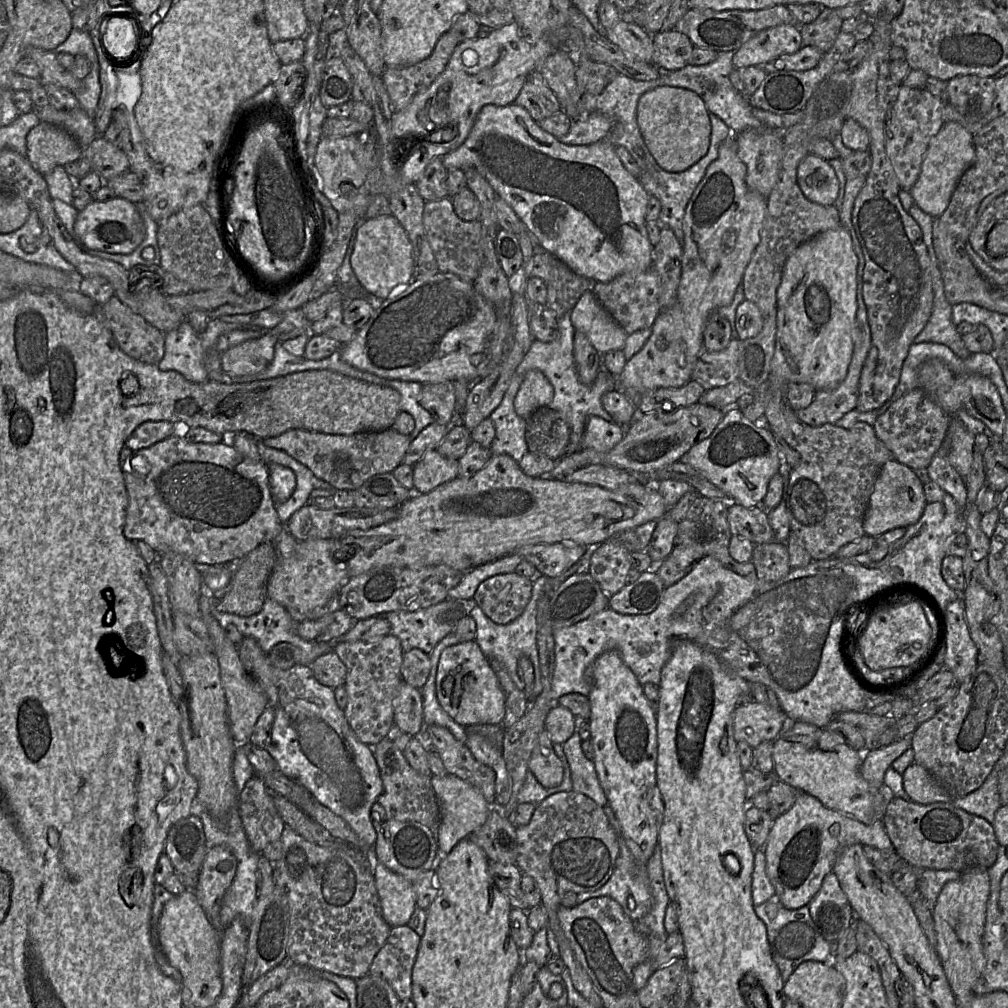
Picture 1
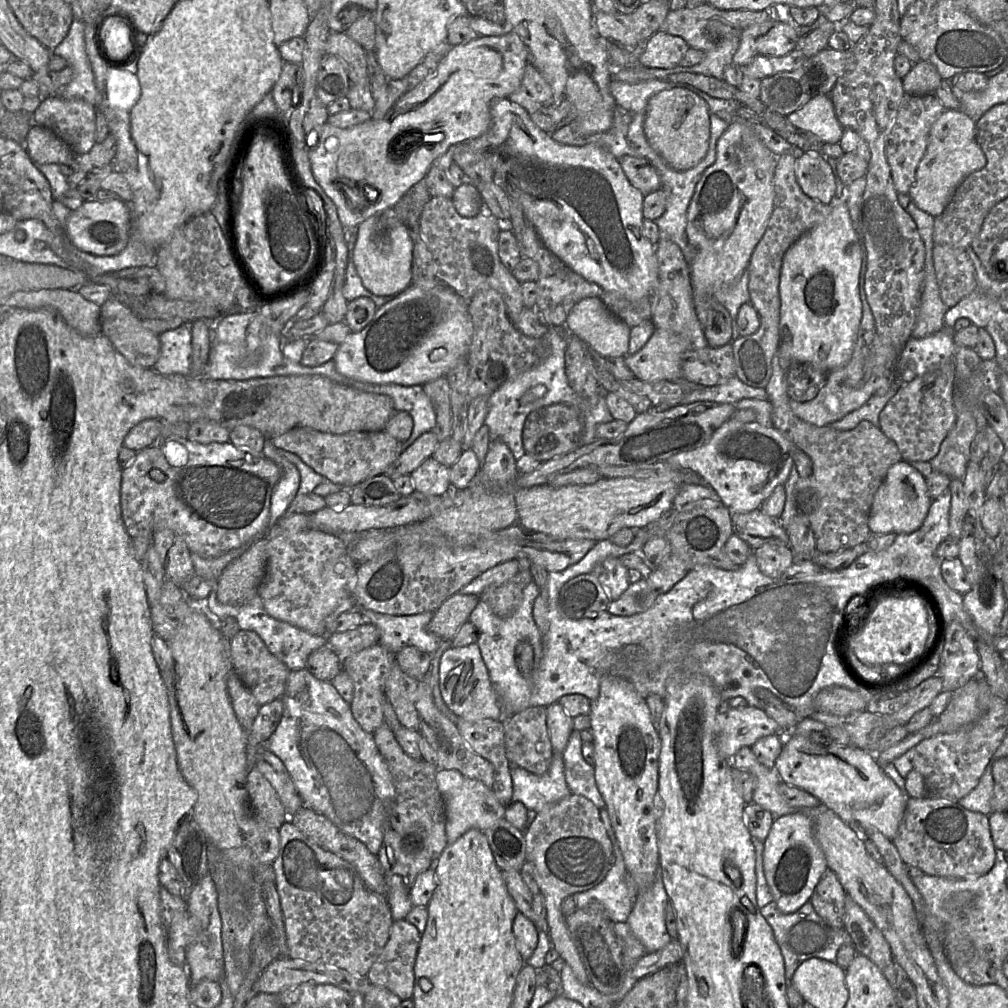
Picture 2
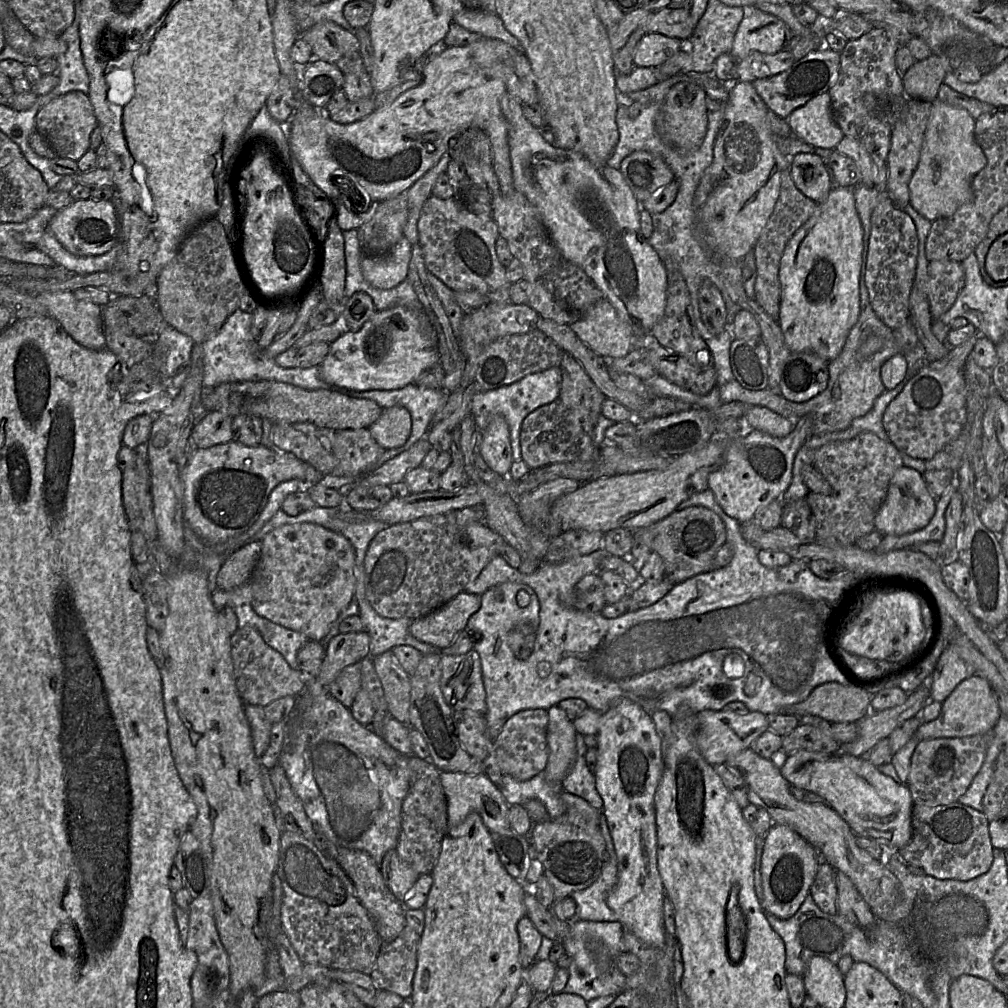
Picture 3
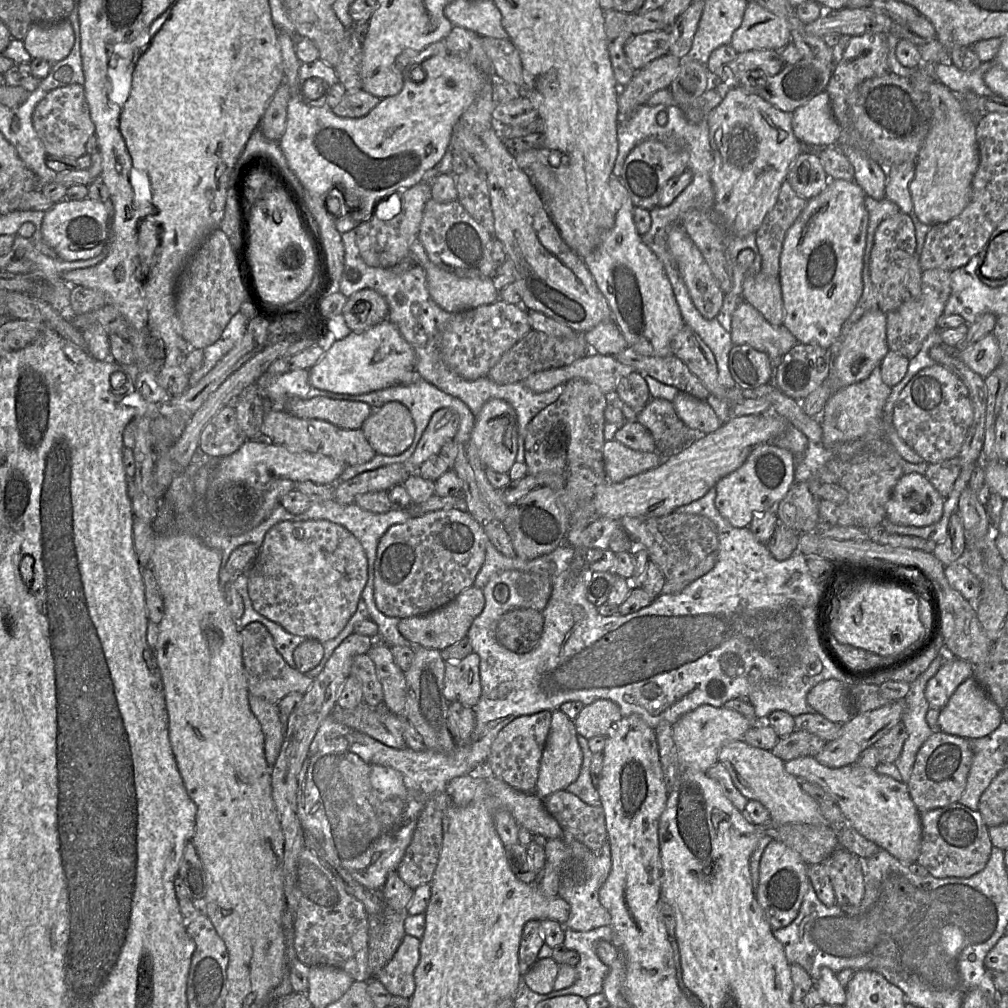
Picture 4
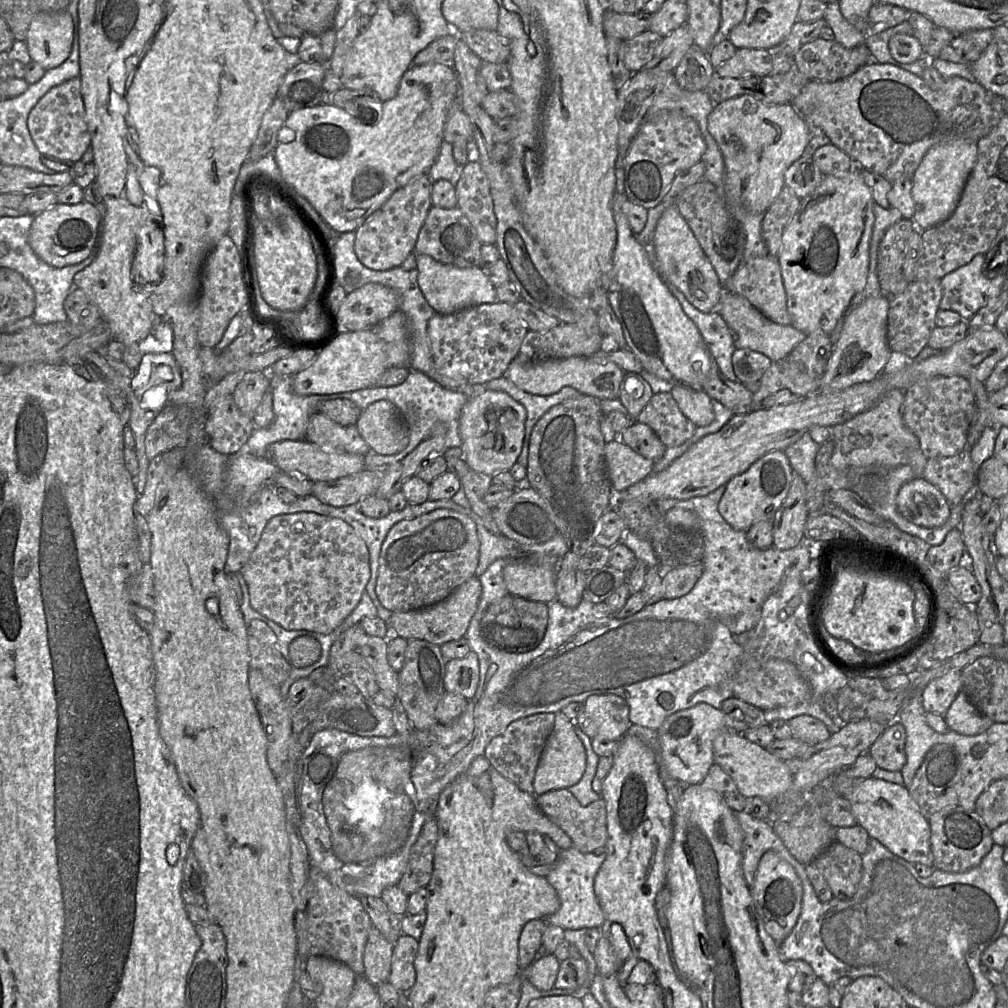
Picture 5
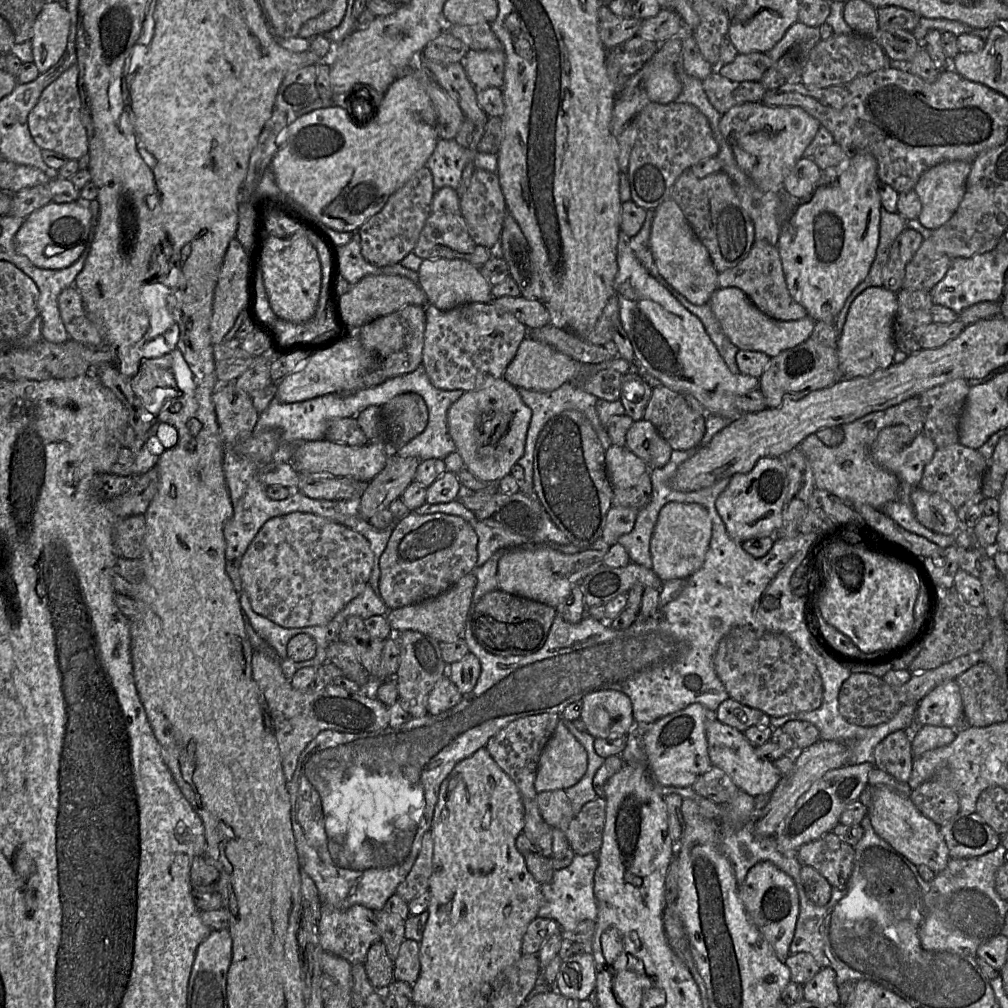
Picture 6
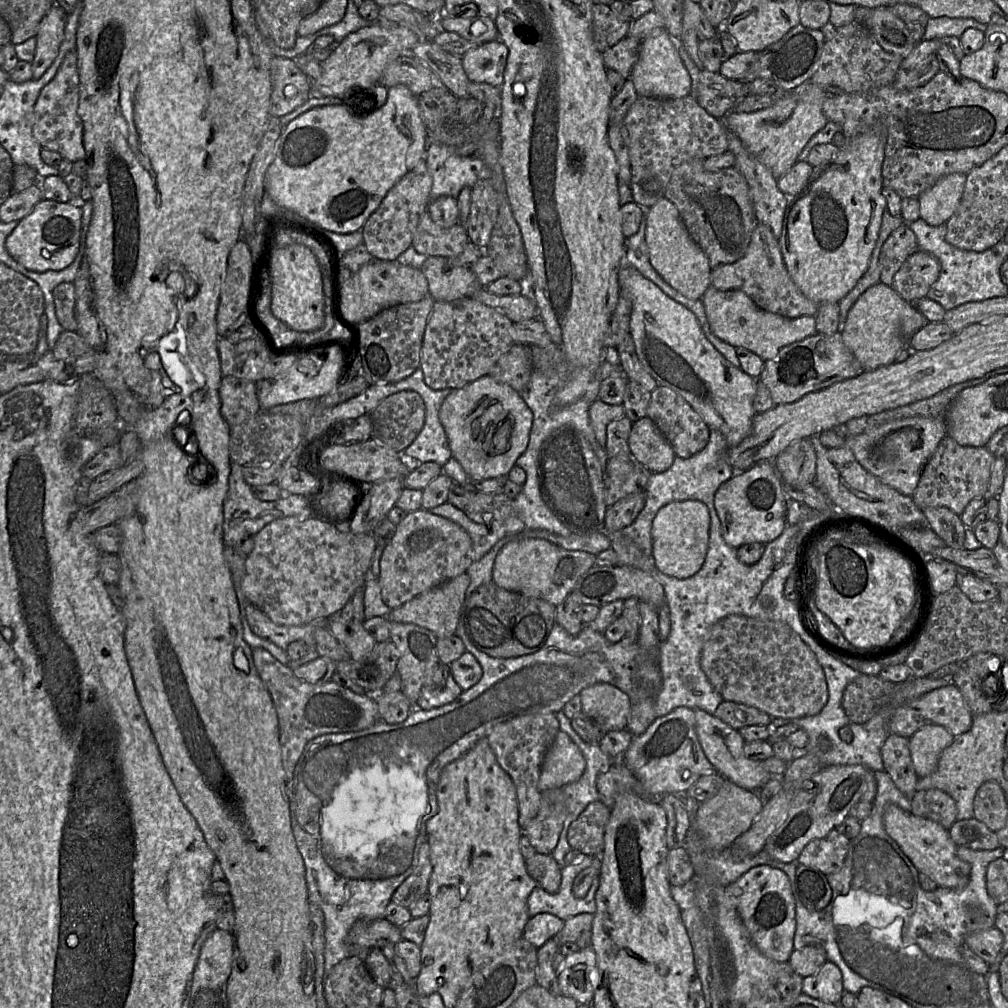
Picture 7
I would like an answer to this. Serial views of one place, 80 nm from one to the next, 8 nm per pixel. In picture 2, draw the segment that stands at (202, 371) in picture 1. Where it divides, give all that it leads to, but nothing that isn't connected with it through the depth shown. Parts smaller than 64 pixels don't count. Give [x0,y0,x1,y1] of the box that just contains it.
[153,324,192,376]

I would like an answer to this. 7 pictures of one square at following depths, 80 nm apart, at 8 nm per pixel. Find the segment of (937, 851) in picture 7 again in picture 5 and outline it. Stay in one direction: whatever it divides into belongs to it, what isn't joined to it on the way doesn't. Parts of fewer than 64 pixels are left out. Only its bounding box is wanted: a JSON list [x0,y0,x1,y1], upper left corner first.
[845,776,933,866]

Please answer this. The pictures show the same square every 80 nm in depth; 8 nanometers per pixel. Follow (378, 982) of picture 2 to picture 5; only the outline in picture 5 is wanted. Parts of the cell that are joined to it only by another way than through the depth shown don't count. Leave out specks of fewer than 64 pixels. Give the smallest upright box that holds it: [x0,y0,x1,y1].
[388,934,419,993]

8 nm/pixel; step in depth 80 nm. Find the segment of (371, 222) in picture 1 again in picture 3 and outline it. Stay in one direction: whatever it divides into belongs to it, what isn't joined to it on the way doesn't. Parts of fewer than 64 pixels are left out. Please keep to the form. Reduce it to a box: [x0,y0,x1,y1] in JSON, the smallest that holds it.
[362,236,412,288]

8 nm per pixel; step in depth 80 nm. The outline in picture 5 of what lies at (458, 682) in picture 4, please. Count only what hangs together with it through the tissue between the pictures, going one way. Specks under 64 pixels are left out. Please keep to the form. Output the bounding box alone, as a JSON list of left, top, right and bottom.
[445,650,479,700]

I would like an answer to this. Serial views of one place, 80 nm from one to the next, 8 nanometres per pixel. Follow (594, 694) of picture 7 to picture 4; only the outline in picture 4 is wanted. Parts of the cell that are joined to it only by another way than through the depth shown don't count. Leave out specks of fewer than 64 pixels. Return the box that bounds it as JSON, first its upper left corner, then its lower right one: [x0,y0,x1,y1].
[573,699,622,739]

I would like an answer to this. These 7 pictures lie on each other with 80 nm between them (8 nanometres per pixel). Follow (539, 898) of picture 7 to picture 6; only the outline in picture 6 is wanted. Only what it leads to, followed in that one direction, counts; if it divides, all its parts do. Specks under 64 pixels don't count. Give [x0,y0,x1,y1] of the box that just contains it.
[538,853,598,931]

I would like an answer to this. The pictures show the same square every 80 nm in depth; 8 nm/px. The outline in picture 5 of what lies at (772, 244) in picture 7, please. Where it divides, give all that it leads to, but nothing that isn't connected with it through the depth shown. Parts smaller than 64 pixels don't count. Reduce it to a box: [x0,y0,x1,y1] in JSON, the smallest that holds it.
[724,255,792,325]

